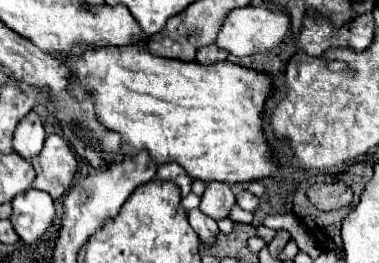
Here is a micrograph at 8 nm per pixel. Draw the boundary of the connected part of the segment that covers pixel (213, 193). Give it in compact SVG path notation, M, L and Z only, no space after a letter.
M209 182L205 188L205 194L201 196L201 210L213 218L213 220L221 220L227 218L231 206L235 204L235 194L231 192L229 184L223 182Z

